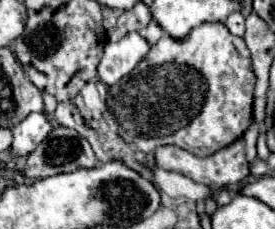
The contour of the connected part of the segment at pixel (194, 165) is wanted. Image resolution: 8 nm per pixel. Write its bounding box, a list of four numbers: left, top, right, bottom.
[155,138,249,190]

